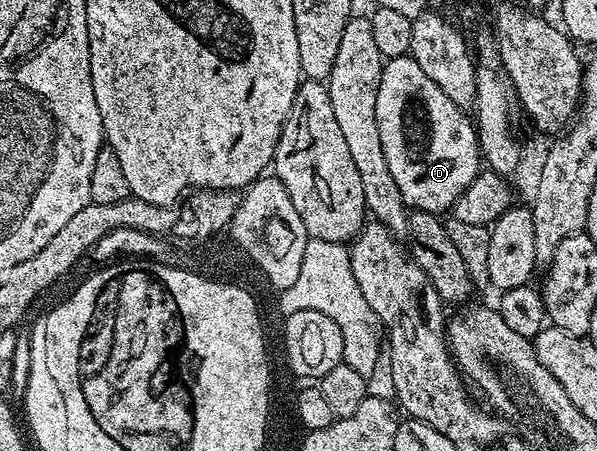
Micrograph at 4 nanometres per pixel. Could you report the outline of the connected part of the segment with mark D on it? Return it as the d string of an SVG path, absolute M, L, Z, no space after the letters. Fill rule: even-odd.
M409 54L393 60L385 59L384 69L380 75L378 86L378 135L382 137L382 154L386 154L386 166L390 166L390 174L398 190L402 190L402 198L409 209L417 212L435 212L444 214L452 207L452 203L474 182L474 178L482 171L480 143L476 137L475 123L463 108L454 106L438 85L422 71L422 66L414 62Z

